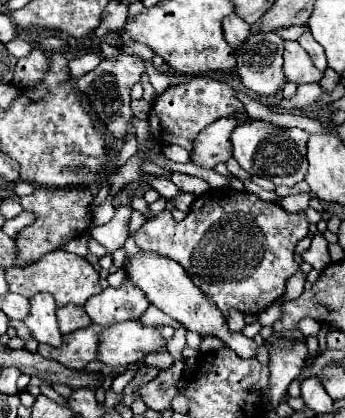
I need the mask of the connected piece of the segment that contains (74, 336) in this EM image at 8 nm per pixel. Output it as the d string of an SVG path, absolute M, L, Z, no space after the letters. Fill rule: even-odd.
M92 323L90 327L66 335L60 349L52 345L40 345L38 353L46 359L56 359L70 369L84 369L88 363L98 359L98 347L104 329L104 325Z

